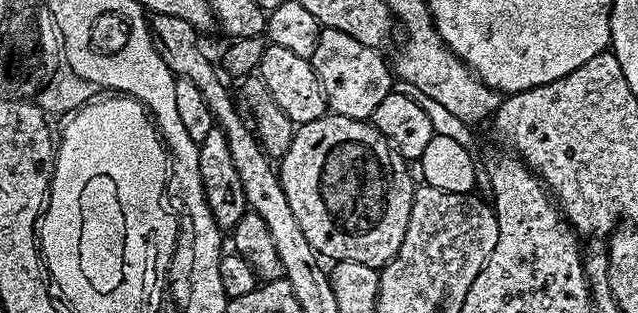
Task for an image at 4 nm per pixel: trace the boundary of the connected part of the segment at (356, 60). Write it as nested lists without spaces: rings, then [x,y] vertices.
[[[322,29],[311,61],[332,113],[348,118],[372,119],[375,108],[379,108],[383,96],[391,93],[394,89],[393,82],[395,83],[390,63],[384,62],[377,54],[380,53],[374,47],[359,44],[359,40],[355,40],[355,36],[347,36],[347,32]]]

